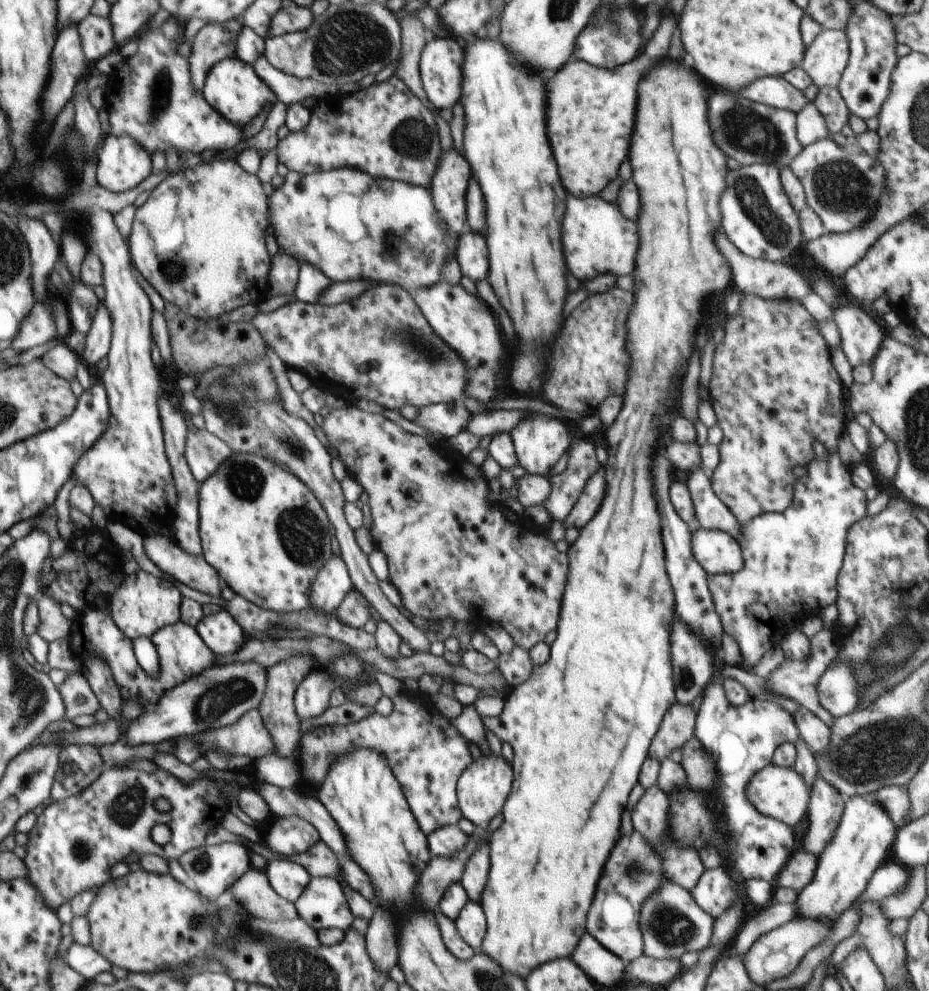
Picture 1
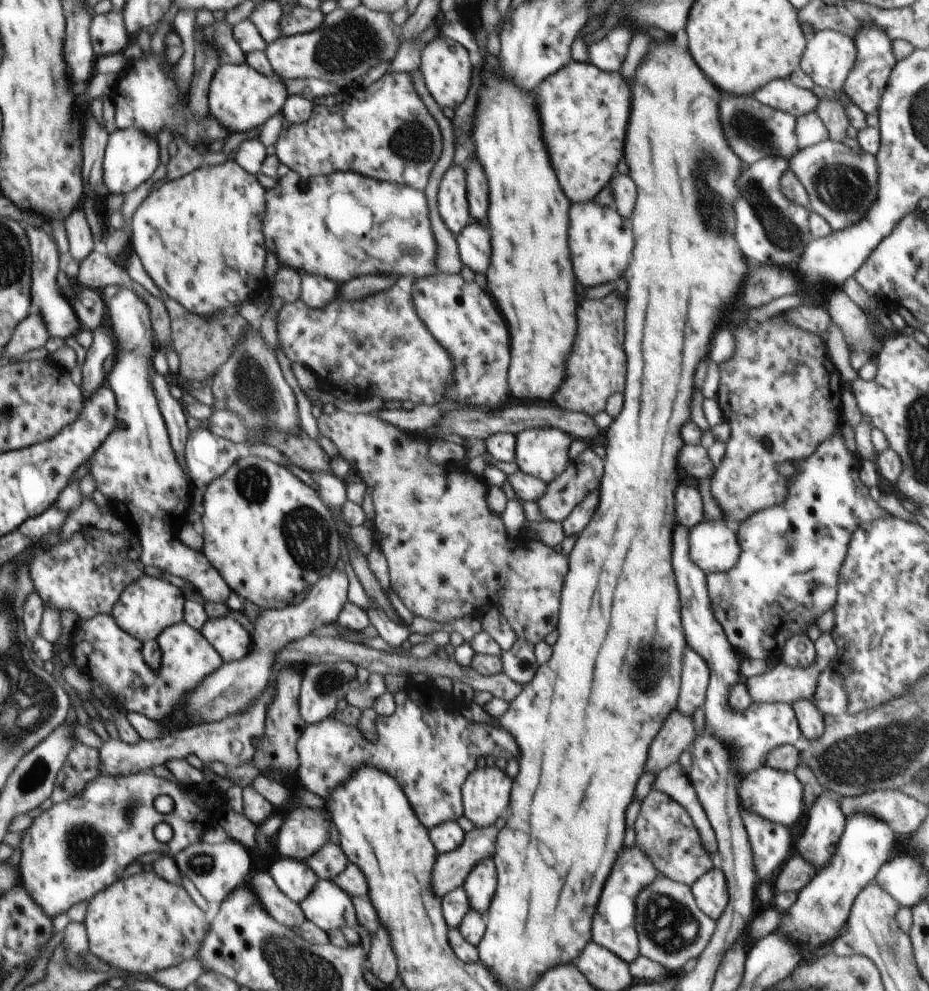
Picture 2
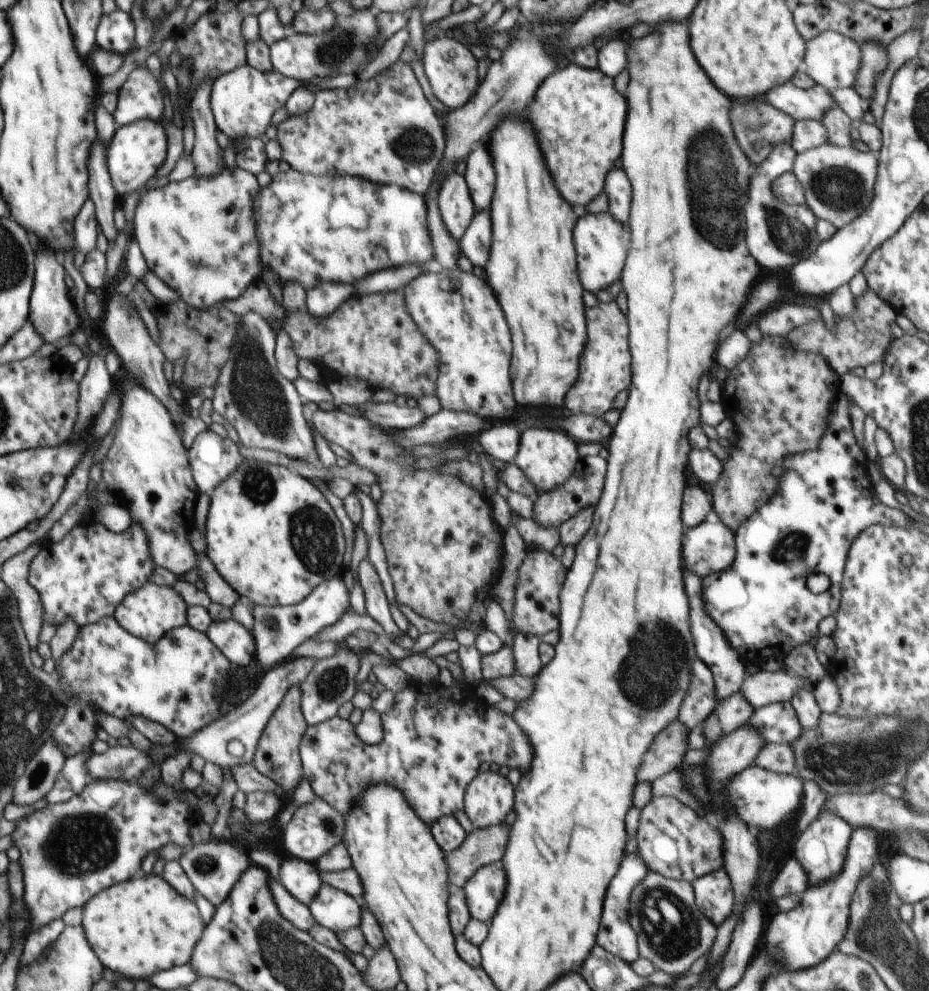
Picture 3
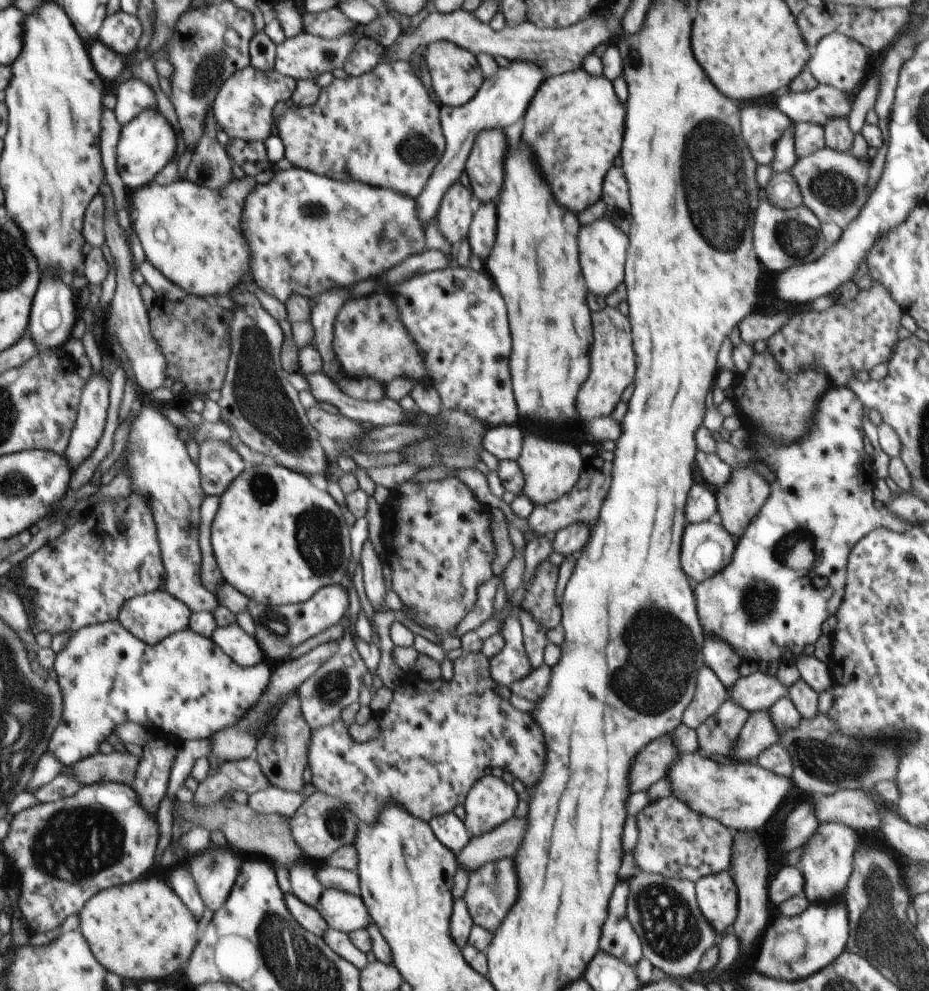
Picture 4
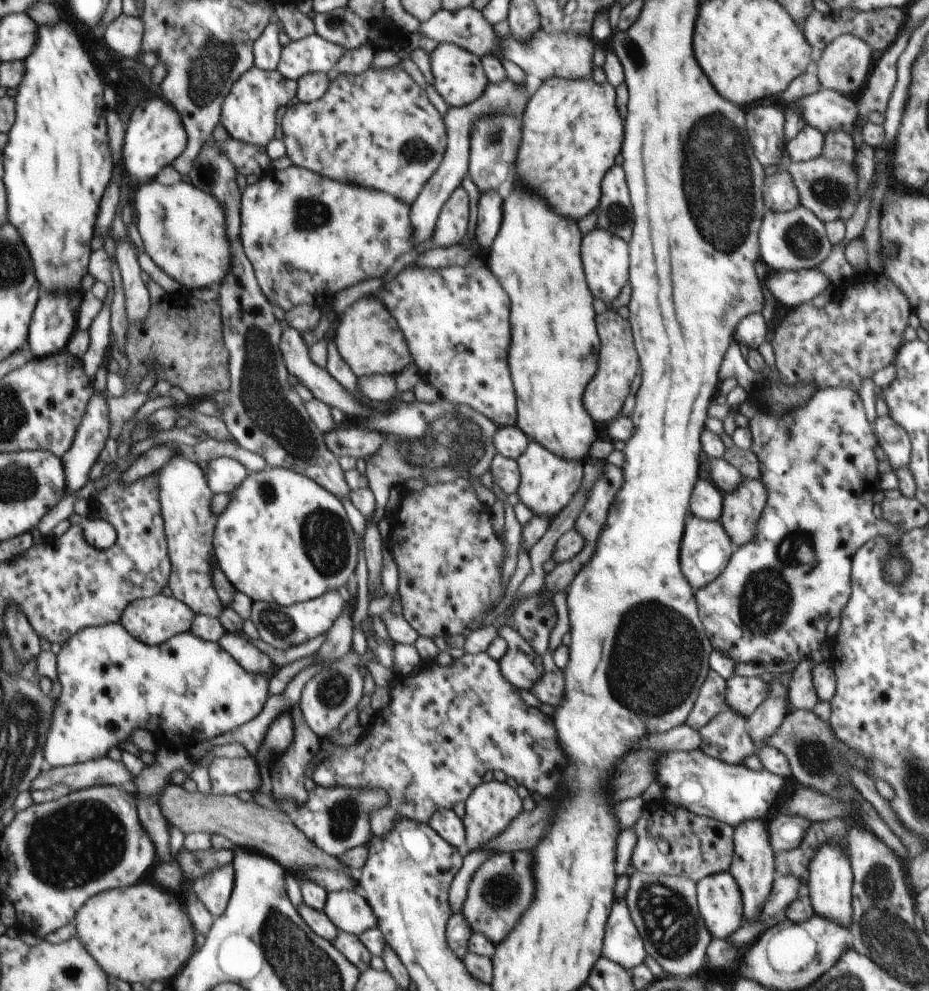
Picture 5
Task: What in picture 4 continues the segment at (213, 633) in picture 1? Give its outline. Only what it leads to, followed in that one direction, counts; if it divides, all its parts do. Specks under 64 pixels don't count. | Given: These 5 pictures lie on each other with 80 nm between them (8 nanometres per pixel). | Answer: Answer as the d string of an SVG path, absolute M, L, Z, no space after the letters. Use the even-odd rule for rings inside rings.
M237 623L227 627L218 626L211 639L244 668L264 663L266 659L255 637L248 635Z

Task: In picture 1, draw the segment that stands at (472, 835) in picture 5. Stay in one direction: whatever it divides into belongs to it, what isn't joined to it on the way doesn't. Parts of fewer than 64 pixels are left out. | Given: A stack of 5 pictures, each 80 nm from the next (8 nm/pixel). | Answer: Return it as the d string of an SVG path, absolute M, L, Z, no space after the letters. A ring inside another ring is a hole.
M482 755L480 760L474 760L464 769L457 782L457 799L464 818L477 826L478 830L488 829L490 820L502 810L512 788L512 768L504 757L490 758Z

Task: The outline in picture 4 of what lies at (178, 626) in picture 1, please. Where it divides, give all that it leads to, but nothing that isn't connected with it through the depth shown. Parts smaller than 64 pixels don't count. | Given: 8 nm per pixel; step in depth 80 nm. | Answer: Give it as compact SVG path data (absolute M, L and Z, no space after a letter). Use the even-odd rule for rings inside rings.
M118 619L105 623L96 623L95 625L88 625L73 632L67 644L55 656L53 669L54 672L56 672L56 678L58 678L57 684L61 688L63 695L63 707L61 719L52 731L47 750L58 762L63 764L64 768L71 767L78 761L98 753L100 744L102 744L104 740L106 741L108 736L112 734L114 728L116 728L118 724L122 724L122 722L136 722L145 728L154 726L154 728L158 728L158 730L162 730L162 732L174 732L174 724L178 724L178 726L176 726L176 732L180 732L180 740L182 740L182 742L184 742L184 740L196 740L196 738L210 739L211 736L218 731L227 729L232 725L237 725L238 722L242 721L243 718L257 706L261 696L267 693L272 674L270 668L265 663L246 668L236 664L236 662L234 662L234 660L232 660L211 638L196 634L190 628L168 635L158 644L149 645L132 635L130 631L127 631Z

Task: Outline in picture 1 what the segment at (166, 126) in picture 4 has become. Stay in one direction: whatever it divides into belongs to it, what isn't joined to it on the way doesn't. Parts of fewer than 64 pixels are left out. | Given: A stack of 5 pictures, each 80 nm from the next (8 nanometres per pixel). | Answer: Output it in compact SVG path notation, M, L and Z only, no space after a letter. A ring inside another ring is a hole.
M107 135L97 154L97 183L115 193L136 188L152 172L151 154L128 135Z

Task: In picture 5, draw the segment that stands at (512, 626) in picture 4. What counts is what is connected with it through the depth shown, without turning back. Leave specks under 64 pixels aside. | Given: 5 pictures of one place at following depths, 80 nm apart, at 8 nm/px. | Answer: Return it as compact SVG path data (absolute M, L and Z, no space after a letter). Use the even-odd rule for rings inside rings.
M500 626L499 635L508 643L506 654L498 661L502 674L520 692L530 691L542 678L543 658L518 634L514 627Z

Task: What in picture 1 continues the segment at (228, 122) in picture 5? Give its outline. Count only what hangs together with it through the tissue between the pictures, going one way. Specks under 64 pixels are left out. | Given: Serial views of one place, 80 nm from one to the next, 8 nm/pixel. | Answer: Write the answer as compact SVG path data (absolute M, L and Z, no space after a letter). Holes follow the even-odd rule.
M226 57L210 69L203 88L203 97L226 120L242 128L252 122L264 106L271 104L272 108L280 101L277 94L256 74L252 64L236 57Z

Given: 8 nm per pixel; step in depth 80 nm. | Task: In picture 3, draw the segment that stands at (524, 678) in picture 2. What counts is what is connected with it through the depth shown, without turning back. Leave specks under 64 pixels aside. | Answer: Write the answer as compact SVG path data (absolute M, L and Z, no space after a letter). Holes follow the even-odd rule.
M518 631L515 634L513 651L517 674L534 677L539 674L543 664L539 655L539 646L542 640L536 635L526 634Z

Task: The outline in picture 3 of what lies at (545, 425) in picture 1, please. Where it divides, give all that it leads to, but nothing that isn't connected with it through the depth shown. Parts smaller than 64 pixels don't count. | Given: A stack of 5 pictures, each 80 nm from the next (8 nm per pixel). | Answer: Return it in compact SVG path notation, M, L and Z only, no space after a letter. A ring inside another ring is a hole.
M532 427L520 433L520 446L514 462L534 485L536 496L562 486L572 476L580 460L576 449L578 442L568 434L548 427Z

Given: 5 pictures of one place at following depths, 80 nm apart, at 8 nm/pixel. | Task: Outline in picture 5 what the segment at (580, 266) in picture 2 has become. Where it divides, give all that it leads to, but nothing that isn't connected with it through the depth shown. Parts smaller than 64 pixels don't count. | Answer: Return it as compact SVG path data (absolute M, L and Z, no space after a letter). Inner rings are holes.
M596 228L581 240L582 262L588 286L594 298L600 298L606 304L612 304L618 298L624 284L628 282L628 244L622 238L616 238L616 234L618 232Z

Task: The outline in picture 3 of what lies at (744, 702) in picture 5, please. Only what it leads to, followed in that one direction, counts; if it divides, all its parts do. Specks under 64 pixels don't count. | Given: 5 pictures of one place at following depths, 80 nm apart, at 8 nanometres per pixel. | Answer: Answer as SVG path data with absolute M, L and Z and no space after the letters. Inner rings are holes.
M761 669L751 675L747 674L738 691L756 710L764 705L789 701L796 691L804 687L811 688L802 677L789 670L768 672Z

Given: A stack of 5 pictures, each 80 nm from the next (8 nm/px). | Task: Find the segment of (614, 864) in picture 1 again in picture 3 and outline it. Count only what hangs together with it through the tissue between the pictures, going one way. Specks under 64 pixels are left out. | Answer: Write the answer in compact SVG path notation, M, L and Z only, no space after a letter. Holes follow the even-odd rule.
M637 853L624 856L618 874L614 876L612 884L608 886L608 894L606 894L603 906L602 924L597 932L597 944L605 951L625 960L629 965L639 957L637 934L629 923L630 897L633 888L647 875L648 871L650 871L649 868Z

